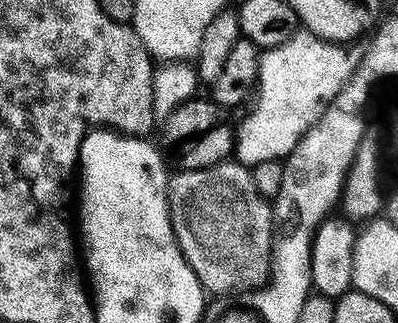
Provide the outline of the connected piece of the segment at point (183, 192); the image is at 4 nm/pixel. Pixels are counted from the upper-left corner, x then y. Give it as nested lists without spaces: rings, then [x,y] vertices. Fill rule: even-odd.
[[[225,160],[216,163],[214,166],[202,168],[201,170],[180,170],[173,173],[168,183],[168,211],[172,214],[172,231],[176,234],[176,243],[180,246],[181,252],[184,253],[184,258],[190,264],[194,276],[198,276],[198,280],[205,291],[212,293],[213,290],[216,294],[224,294],[227,290],[232,290],[235,286],[242,285],[247,278],[252,278],[255,274],[262,273],[263,270],[265,273],[272,256],[272,240],[274,237],[272,228],[272,202],[267,197],[259,194],[249,167],[242,166],[235,160]]]

